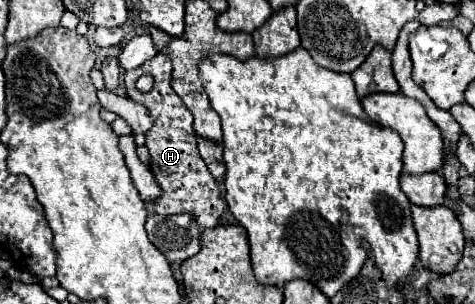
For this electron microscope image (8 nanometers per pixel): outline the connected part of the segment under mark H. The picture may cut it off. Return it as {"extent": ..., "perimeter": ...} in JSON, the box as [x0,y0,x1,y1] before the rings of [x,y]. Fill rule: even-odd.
{"extent":[126,53,226,229],"perimeter":[[[158,53],[156,57],[148,59],[136,69],[126,71],[126,91],[128,97],[140,105],[144,105],[150,111],[150,117],[154,121],[154,127],[146,133],[146,147],[150,151],[150,171],[162,189],[160,197],[152,203],[154,211],[158,215],[174,215],[174,213],[190,213],[198,227],[208,229],[218,225],[220,215],[226,209],[224,199],[220,197],[218,185],[214,177],[210,175],[206,163],[198,155],[198,143],[192,129],[192,113],[186,109],[182,99],[174,93],[170,87],[172,81],[172,63],[170,57],[164,53]],[[142,75],[154,77],[154,87],[148,93],[142,93],[136,89],[136,79]]]}

